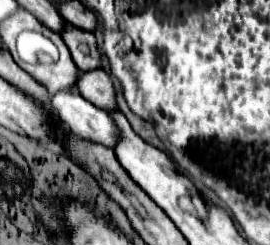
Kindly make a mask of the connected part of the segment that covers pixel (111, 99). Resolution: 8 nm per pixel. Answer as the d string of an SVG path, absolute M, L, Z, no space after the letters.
M102 69L82 73L78 79L78 91L82 97L86 97L86 101L90 101L92 105L98 105L100 109L106 109L108 113L110 109L118 109L114 83L110 75Z

